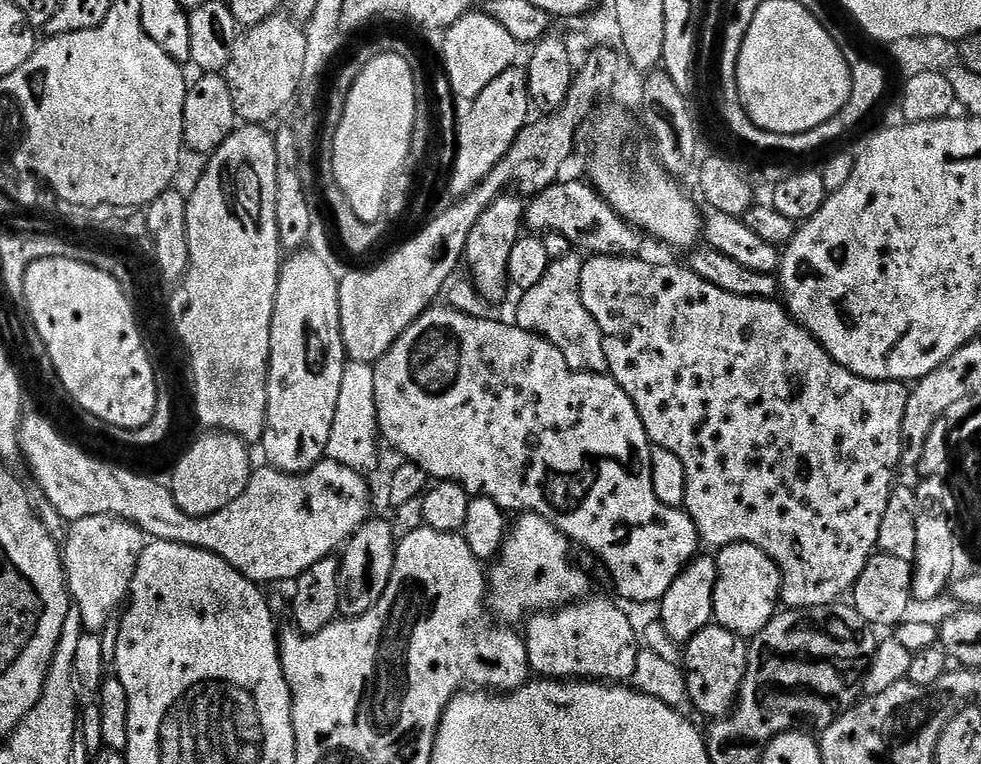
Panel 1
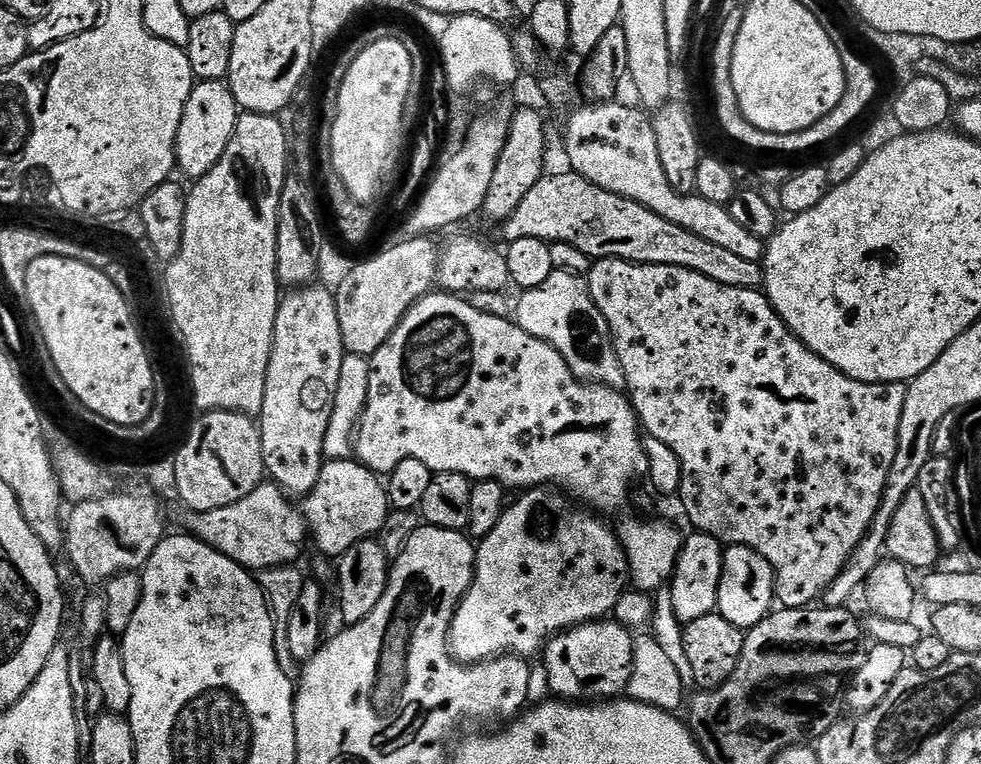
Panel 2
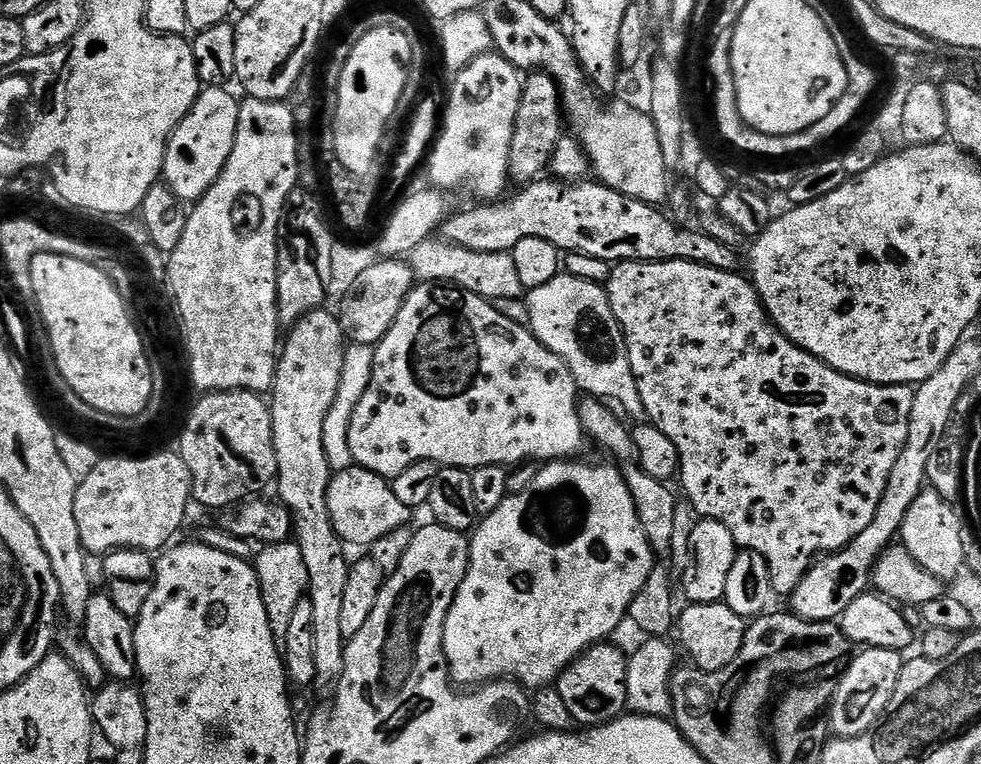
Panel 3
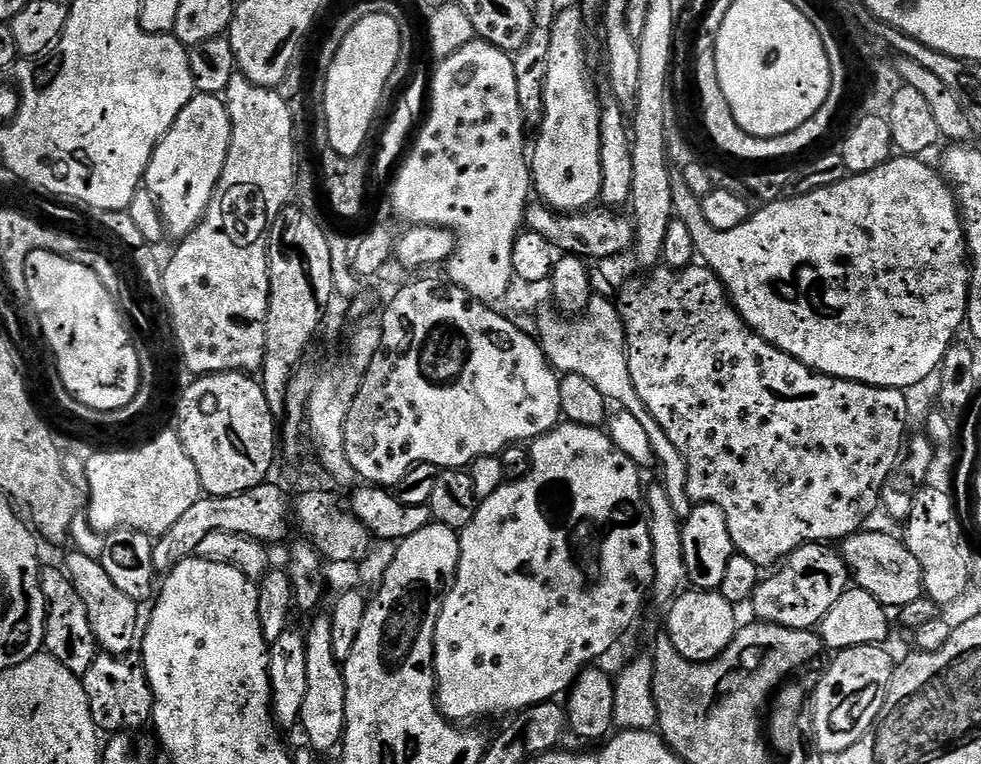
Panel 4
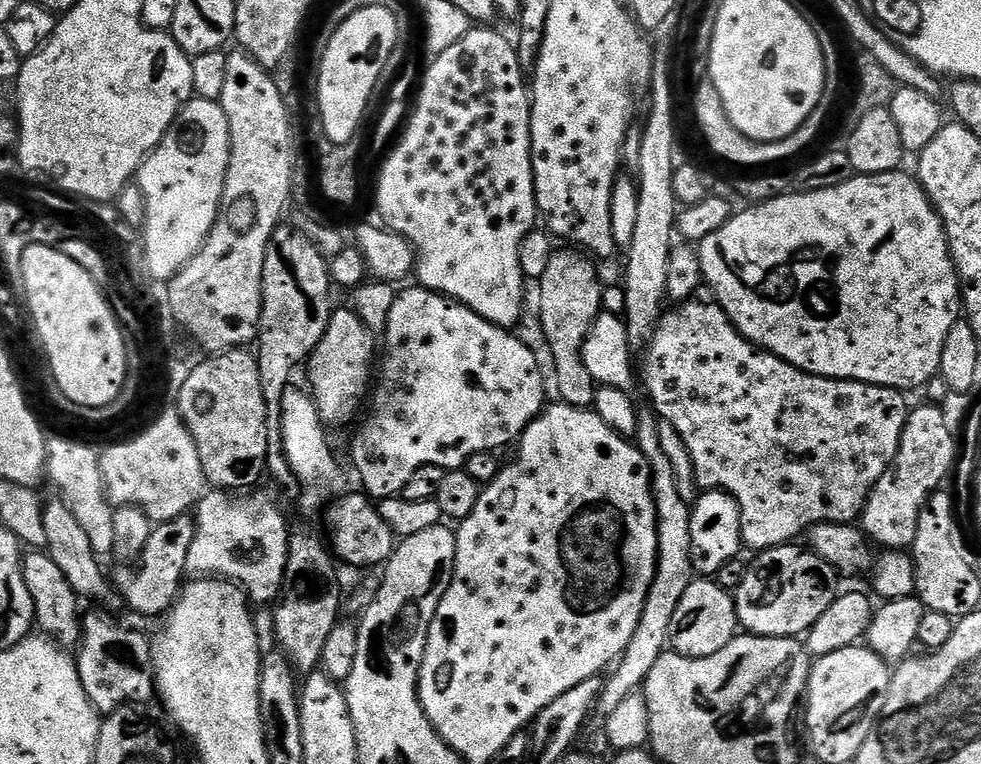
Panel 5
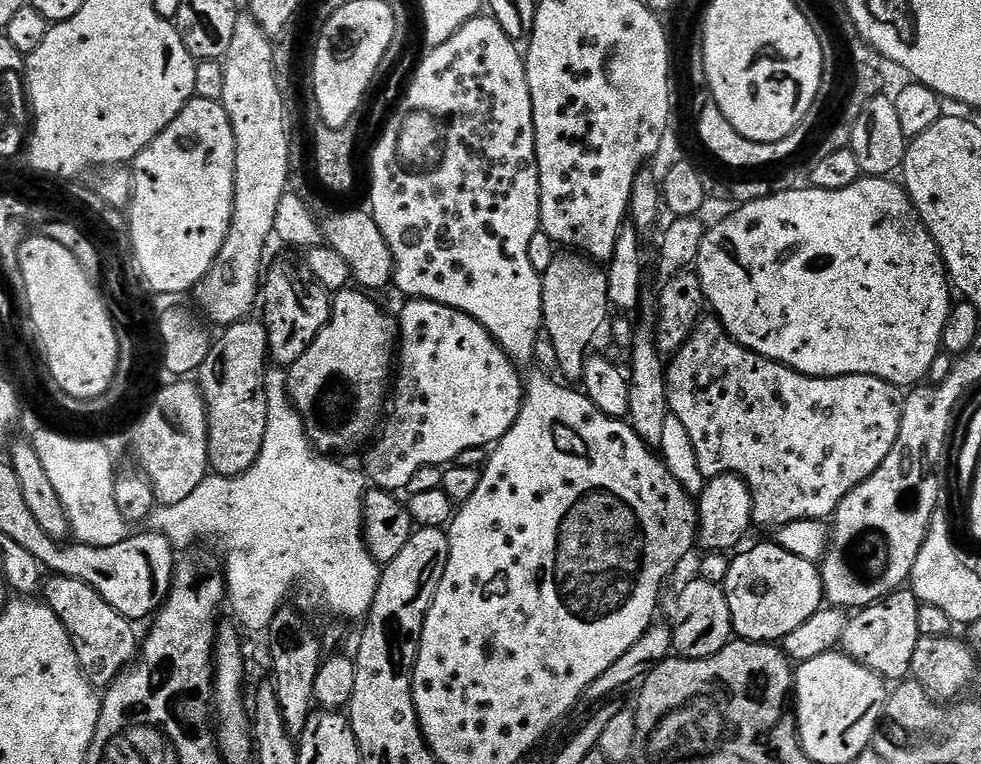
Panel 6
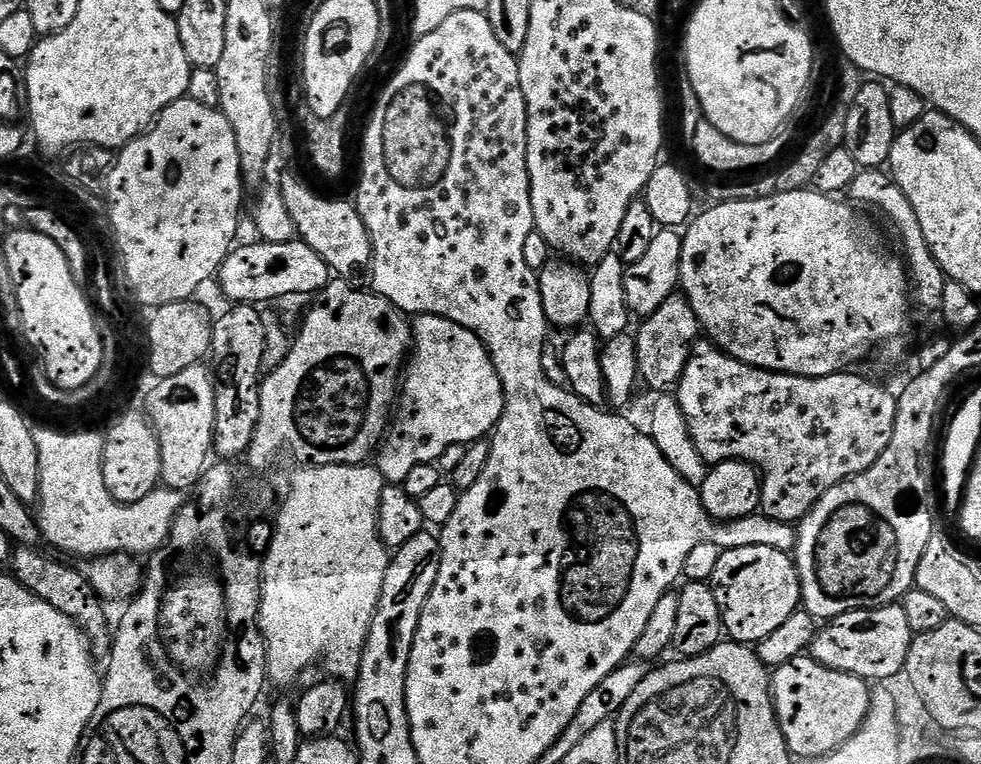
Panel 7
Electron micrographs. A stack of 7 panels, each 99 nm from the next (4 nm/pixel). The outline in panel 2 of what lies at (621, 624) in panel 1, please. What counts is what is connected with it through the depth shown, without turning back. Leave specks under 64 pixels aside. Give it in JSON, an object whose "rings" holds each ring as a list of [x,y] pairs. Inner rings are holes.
{"rings":[[[612,618],[580,624],[552,637],[542,649],[553,697],[564,702],[603,702],[623,697],[630,682],[633,633]]]}

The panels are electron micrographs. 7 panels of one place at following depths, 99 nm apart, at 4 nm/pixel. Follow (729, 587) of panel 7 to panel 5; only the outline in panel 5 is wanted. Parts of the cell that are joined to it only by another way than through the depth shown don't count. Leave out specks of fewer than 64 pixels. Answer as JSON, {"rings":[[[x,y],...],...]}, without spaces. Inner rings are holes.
{"rings":[[[799,543],[783,544],[777,548],[767,548],[755,557],[753,564],[749,563],[744,569],[742,582],[734,590],[736,602],[736,619],[739,627],[745,633],[753,636],[790,636],[800,638],[807,633],[809,628],[830,610],[830,606],[836,601],[838,589],[836,569],[825,564],[824,559],[807,547],[799,548]]]}

